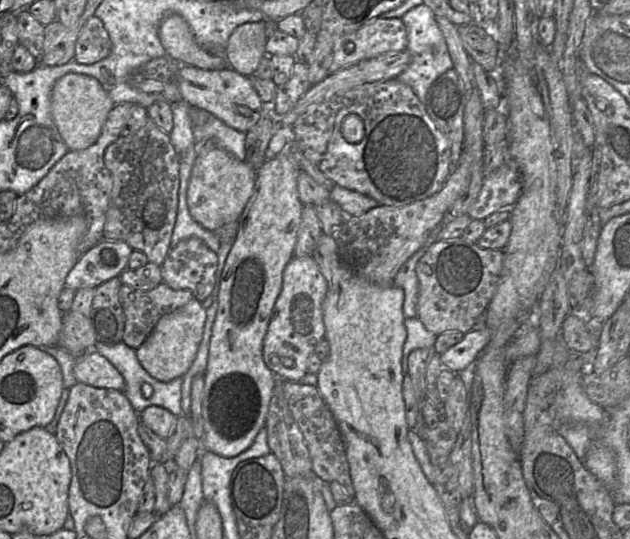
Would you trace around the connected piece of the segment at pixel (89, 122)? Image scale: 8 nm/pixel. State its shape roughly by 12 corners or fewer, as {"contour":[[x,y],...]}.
{"contour":[[91,76],[52,89],[52,118],[70,151],[97,141],[114,106]]}

